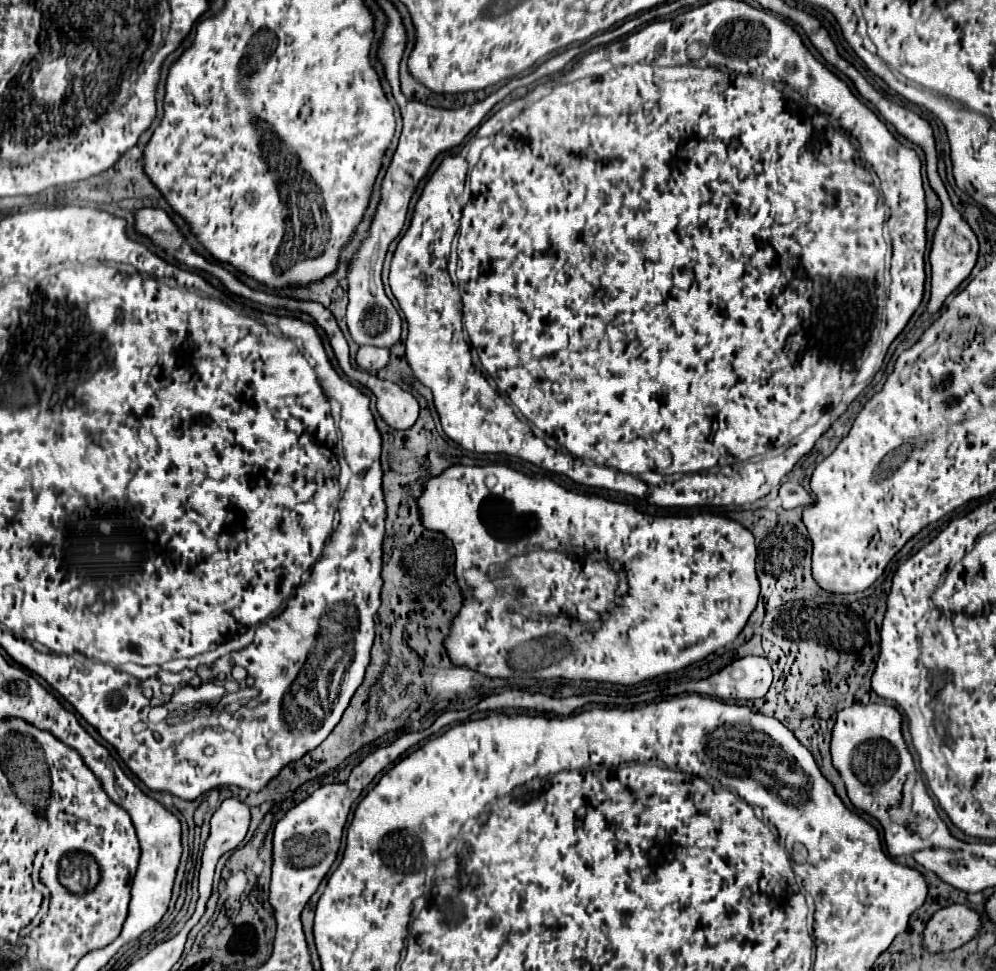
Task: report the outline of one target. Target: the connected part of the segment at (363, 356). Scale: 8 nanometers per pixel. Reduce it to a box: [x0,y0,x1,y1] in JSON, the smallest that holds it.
[355,347,389,371]

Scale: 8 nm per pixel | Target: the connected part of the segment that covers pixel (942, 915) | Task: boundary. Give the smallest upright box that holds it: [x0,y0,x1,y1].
[923,905,979,953]

